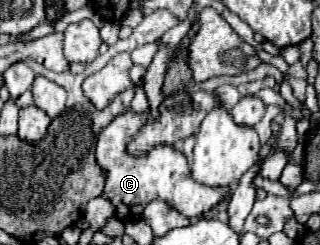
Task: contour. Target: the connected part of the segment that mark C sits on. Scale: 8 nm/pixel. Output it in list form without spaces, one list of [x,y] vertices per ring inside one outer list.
[[[128,110],[126,114],[116,116],[100,132],[98,142],[96,142],[96,162],[100,168],[104,168],[108,172],[106,188],[104,188],[102,196],[112,200],[112,204],[116,206],[118,218],[124,218],[124,222],[140,220],[146,204],[150,204],[152,200],[164,200],[168,204],[174,204],[174,208],[178,208],[178,212],[182,212],[184,216],[198,218],[204,212],[212,210],[216,204],[220,204],[228,194],[232,194],[228,186],[210,188],[210,186],[198,184],[190,176],[188,158],[170,146],[154,148],[146,156],[140,156],[140,158],[126,154],[126,144],[132,140],[134,132],[138,132],[138,128],[142,128],[146,118],[148,118],[148,114],[134,114]]]

